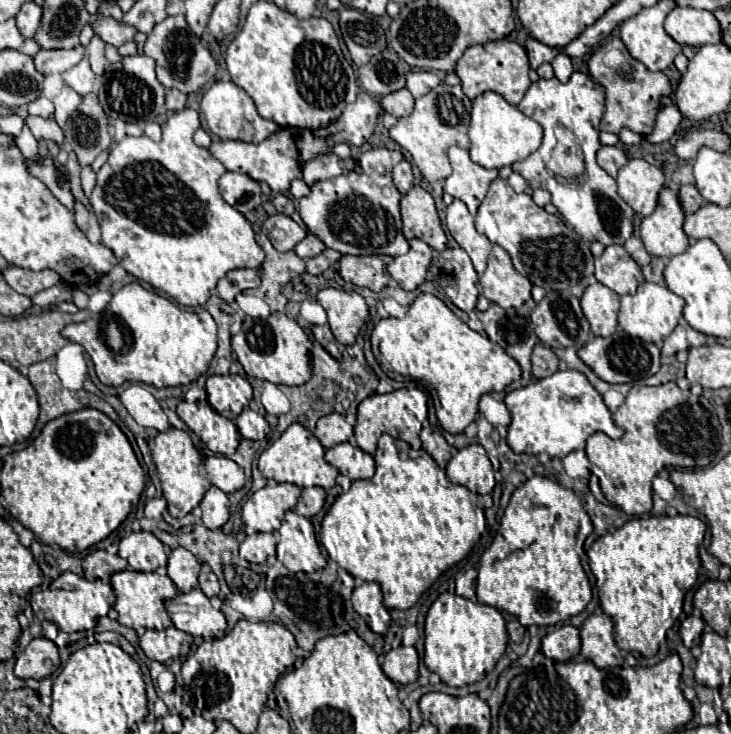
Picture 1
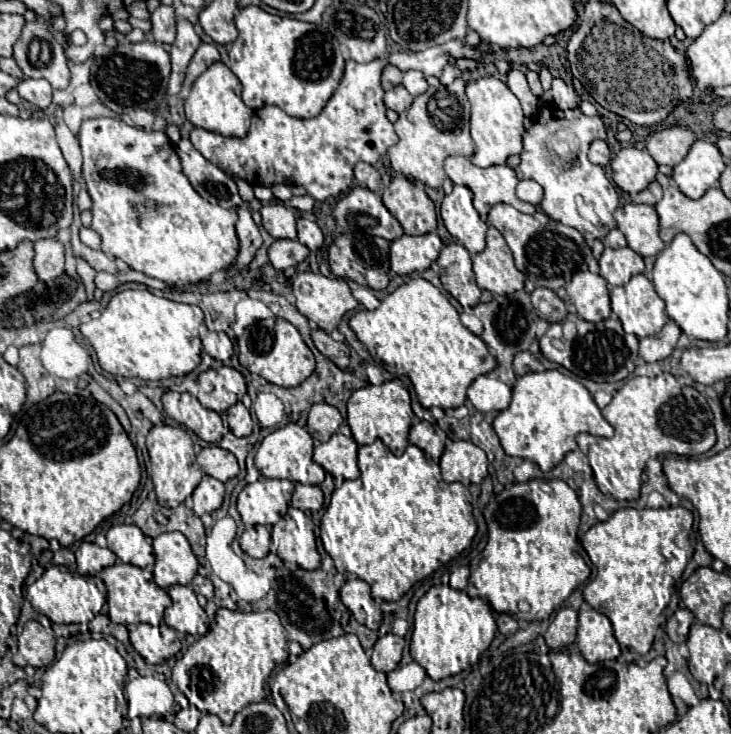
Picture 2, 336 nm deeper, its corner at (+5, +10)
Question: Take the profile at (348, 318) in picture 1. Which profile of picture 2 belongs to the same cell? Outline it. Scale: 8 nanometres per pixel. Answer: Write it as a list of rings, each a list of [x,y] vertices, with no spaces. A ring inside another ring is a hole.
[[[302,272],[294,278],[296,308],[330,334],[342,320],[342,316],[358,306],[346,280],[326,278],[314,272]]]

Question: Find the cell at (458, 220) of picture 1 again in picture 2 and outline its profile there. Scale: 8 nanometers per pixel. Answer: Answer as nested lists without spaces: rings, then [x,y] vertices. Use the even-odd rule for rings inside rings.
[[[454,186],[452,194],[442,200],[440,214],[448,232],[470,252],[478,254],[486,246],[486,222],[480,220],[472,206],[472,192],[466,186]]]

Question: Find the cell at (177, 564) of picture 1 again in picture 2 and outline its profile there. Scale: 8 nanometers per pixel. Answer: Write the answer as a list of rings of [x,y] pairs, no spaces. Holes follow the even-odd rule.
[[[166,532],[154,538],[154,582],[160,588],[170,588],[174,584],[190,584],[196,570],[198,560],[192,554],[192,548],[184,534]]]

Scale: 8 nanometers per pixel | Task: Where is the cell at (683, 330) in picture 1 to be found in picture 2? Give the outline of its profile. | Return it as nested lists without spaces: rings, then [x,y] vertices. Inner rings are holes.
[[[668,320],[666,326],[658,334],[640,338],[640,356],[646,362],[658,362],[658,360],[668,358],[674,352],[680,334],[682,334],[680,326],[674,320]]]

